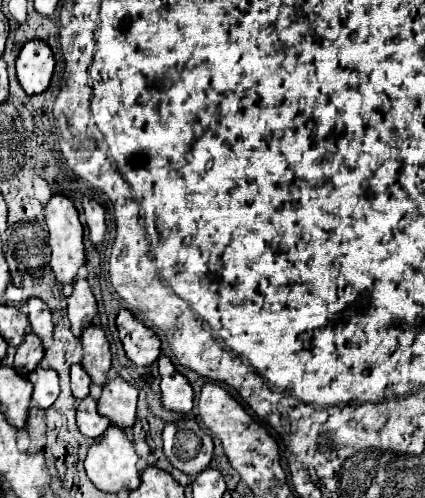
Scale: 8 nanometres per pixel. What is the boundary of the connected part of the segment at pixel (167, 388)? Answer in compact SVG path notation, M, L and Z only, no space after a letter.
M160 356L158 358L158 370L160 370L160 388L162 388L162 404L168 410L174 412L190 412L194 402L194 392L188 380L176 372L170 358Z

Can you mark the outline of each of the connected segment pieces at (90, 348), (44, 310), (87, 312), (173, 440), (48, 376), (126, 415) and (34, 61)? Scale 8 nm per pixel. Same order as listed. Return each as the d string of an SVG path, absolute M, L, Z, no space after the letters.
M98 326L88 328L88 332L84 332L84 336L82 336L82 346L84 346L82 368L92 378L94 384L104 386L108 382L112 354L110 354L110 344L108 344L102 328L98 328Z
M30 298L28 300L28 320L32 326L32 332L40 338L50 338L54 324L52 324L52 312L46 302L40 298Z
M76 280L72 296L68 298L68 320L70 320L72 334L80 338L82 330L94 322L96 314L98 314L96 300L94 300L94 294L90 292L88 282Z
M192 418L168 422L162 432L164 454L180 472L196 476L208 468L212 460L212 438Z
M38 366L28 374L28 380L34 384L34 392L32 392L34 404L40 408L50 408L50 404L54 404L54 400L60 394L58 374L50 368L44 370Z
M114 378L102 388L98 412L100 416L106 416L110 422L114 422L118 428L132 428L136 422L136 402L138 390L122 378Z
M30 40L16 58L16 74L26 94L40 94L48 88L54 70L52 50L44 40Z

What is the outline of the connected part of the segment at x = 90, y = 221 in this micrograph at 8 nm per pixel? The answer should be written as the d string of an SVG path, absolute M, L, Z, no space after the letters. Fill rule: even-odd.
M82 198L82 208L86 216L86 226L90 230L90 240L98 244L106 234L106 222L104 222L104 208L100 202L92 198Z

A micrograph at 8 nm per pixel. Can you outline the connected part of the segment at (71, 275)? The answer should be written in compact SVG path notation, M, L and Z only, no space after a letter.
M56 194L52 196L52 200L44 206L46 212L46 224L48 224L48 232L50 232L50 248L52 248L52 256L50 256L50 268L56 276L56 280L64 286L64 284L72 284L78 278L78 270L86 264L86 252L84 252L84 228L78 220L78 212L72 204L70 198Z

